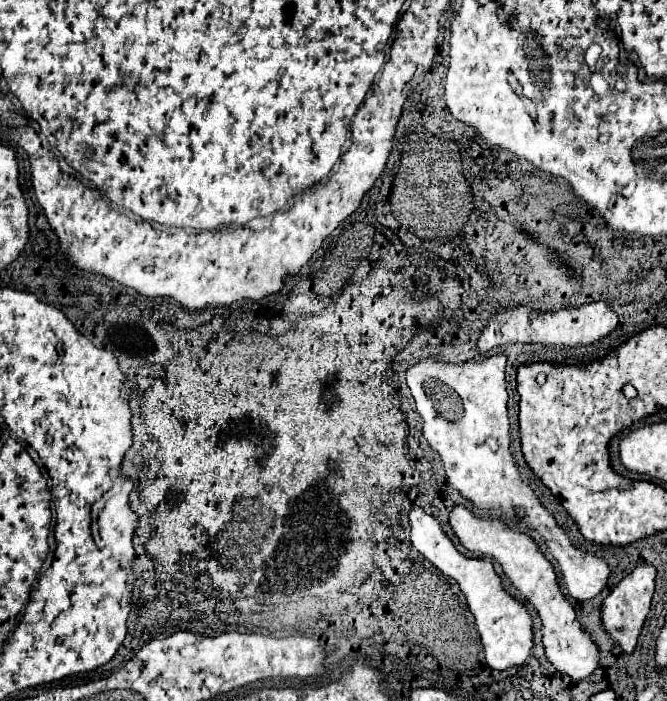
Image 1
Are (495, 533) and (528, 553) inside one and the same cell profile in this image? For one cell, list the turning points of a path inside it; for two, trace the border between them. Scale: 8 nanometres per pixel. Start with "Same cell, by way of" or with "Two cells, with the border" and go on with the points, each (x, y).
Same cell, by way of (513, 549)

